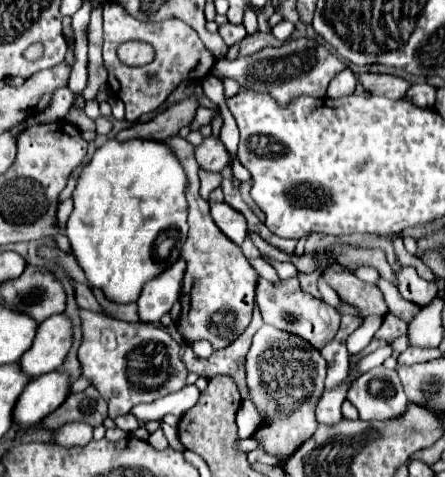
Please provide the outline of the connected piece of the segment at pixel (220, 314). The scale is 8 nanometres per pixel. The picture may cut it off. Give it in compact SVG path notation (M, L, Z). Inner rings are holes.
M179 134L171 136L167 144L175 150L177 158L183 162L187 170L187 202L189 202L189 236L183 244L181 256L187 262L187 272L181 288L181 316L177 328L187 338L205 338L211 342L213 350L227 348L233 344L249 326L255 298L255 282L257 272L251 268L241 248L233 242L227 242L223 232L211 222L209 204L199 196L199 176L197 176L197 160L195 146L189 144Z

